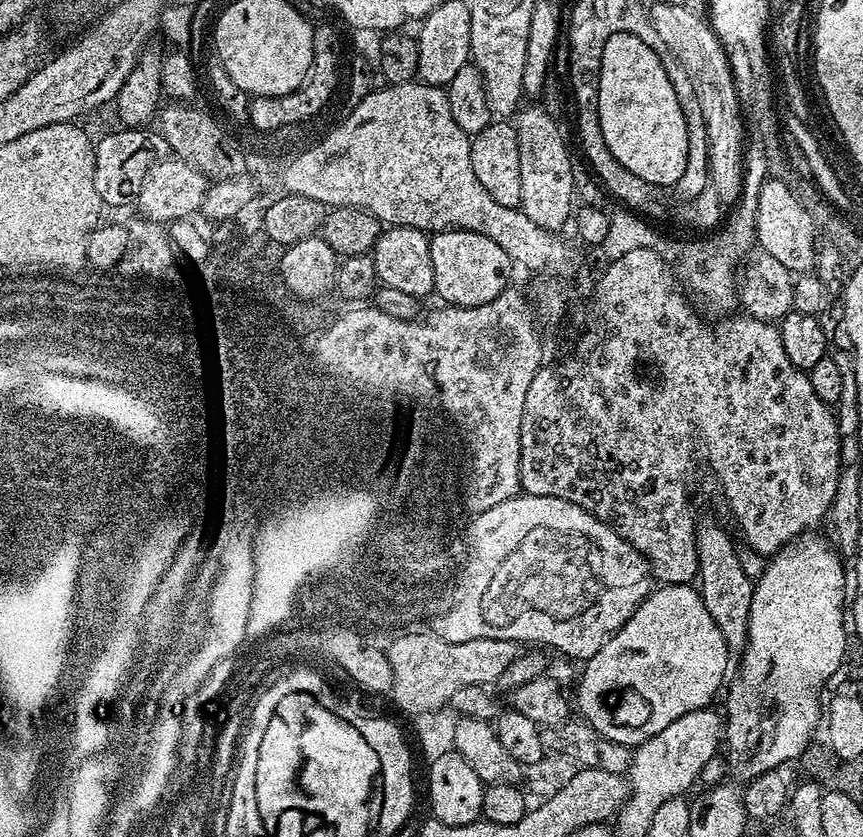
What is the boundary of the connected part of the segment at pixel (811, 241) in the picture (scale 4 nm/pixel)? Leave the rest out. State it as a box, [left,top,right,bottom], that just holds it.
[756,178,818,274]

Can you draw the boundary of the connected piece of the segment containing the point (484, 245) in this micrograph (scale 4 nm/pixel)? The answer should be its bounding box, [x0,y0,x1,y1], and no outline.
[428,228,514,308]

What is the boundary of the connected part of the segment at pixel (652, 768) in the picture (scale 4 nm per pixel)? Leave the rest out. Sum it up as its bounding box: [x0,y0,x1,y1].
[626,707,722,796]

